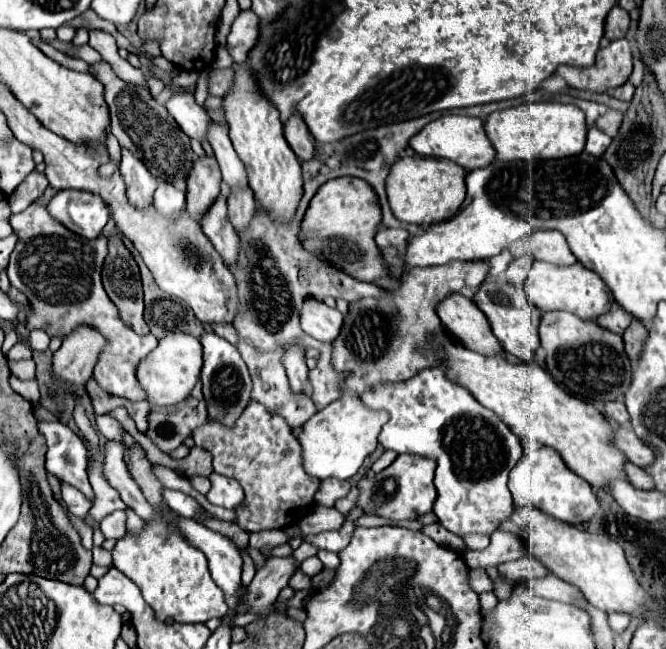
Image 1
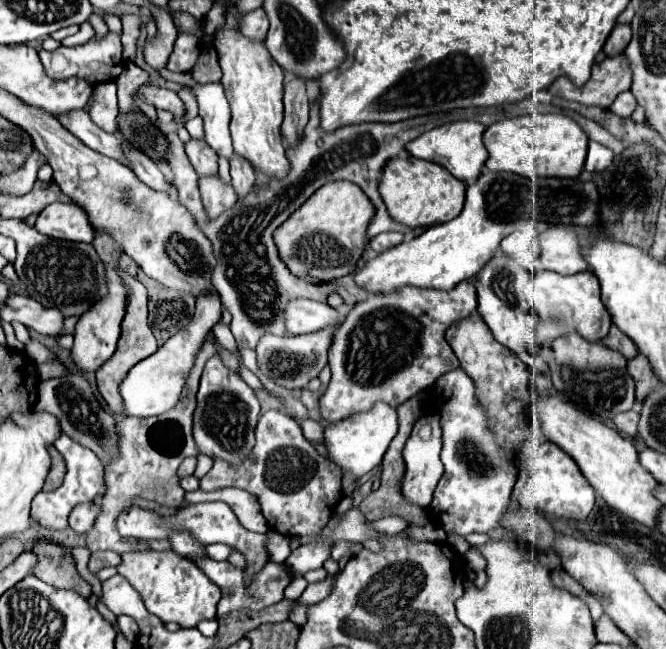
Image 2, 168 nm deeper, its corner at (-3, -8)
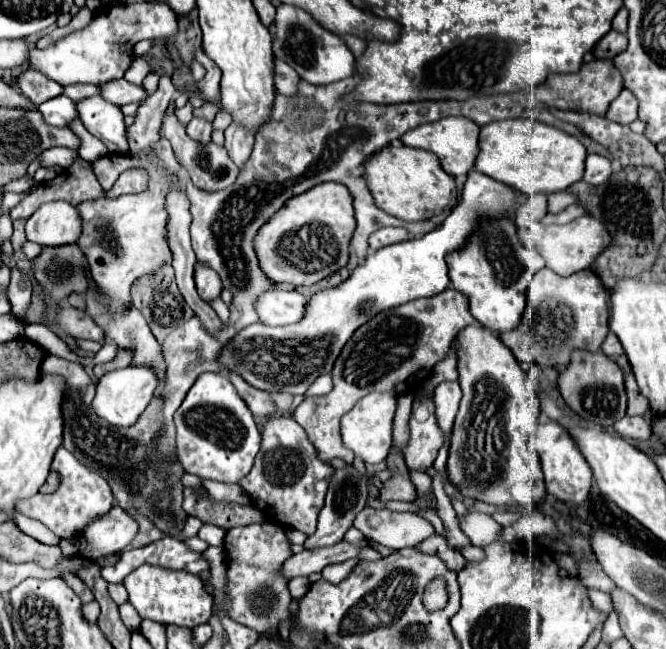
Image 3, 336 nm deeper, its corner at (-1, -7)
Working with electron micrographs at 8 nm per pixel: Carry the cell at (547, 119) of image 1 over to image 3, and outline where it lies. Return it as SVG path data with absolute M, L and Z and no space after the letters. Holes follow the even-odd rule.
M504 119L480 129L480 153L474 167L524 195L564 191L584 175L586 147L572 135L538 119Z

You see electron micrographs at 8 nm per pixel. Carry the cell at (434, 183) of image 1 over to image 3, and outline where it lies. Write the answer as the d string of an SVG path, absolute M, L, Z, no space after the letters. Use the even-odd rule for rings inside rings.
M396 141L390 147L384 147L378 155L374 155L366 163L366 181L370 187L370 193L374 195L376 205L390 213L392 217L398 217L402 221L424 221L426 211L450 211L456 205L458 189L452 175L448 175L434 153L418 151L412 147L404 147L400 141Z

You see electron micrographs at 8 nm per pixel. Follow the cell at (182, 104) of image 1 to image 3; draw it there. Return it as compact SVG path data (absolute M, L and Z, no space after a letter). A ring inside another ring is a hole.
M116 79L116 81L104 83L100 87L102 87L102 97L108 99L110 103L116 103L118 107L128 105L128 103L138 103L140 105L142 101L148 99L142 85L134 85L126 79Z

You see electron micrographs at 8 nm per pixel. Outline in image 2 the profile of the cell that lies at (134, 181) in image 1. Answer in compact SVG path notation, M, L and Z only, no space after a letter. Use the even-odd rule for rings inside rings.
M86 110L68 112L68 116L58 116L58 120L62 122L62 126L68 132L72 132L76 138L80 138L92 150L124 162L124 156L120 150L120 140L116 136L104 132L102 128L98 128Z

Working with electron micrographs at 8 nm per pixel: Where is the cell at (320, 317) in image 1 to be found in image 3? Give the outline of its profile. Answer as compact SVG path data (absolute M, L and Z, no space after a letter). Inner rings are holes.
M274 287L274 291L268 291L258 299L258 317L266 325L290 325L298 323L308 305L310 297L298 293L296 289L282 289Z

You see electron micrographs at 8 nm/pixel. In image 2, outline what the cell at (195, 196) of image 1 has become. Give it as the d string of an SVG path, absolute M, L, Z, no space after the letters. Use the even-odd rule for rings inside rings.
M204 138L186 142L186 154L194 166L194 170L202 176L212 176L218 172L218 156L216 152L206 144Z

